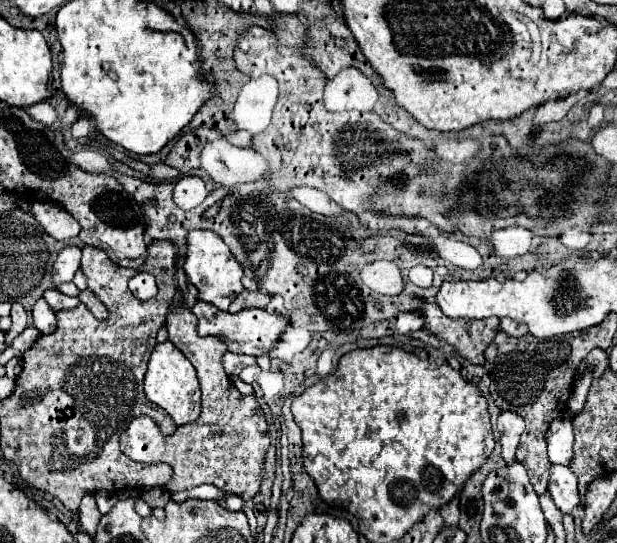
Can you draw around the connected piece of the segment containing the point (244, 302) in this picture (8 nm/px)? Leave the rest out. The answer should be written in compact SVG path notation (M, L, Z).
M244 289L244 291L234 299L234 303L228 307L228 311L230 311L230 313L236 313L236 311L248 309L248 307L260 307L260 309L264 309L264 307L268 305L268 301L270 301L268 295L264 295L264 293L260 293L260 291L246 291L246 289Z

